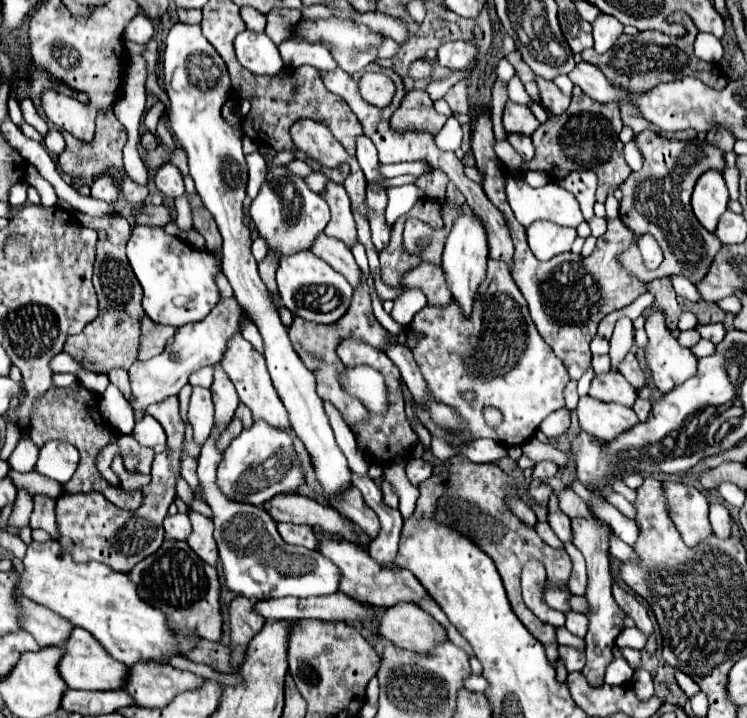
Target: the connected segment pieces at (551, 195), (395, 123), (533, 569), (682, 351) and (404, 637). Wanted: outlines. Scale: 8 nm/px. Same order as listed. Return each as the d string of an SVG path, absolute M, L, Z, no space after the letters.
M510 174L510 176L506 176L506 192L508 192L510 208L512 208L516 220L522 226L530 226L534 220L550 220L550 222L560 224L560 226L572 226L572 228L576 228L584 220L582 212L580 212L580 206L578 206L578 200L574 198L574 194L568 192L568 190L564 190L556 182L548 182L542 188L530 188L524 182L522 176Z
M410 90L400 108L390 118L390 128L394 132L428 132L436 135L444 126L446 116L438 114L432 106L430 96L424 90Z
M530 561L522 570L522 596L526 606L546 624L554 627L563 626L563 618L559 611L551 609L542 600L542 582L546 579L546 571L541 562Z
M660 310L648 316L646 334L650 340L646 346L646 364L660 392L668 392L672 386L678 386L696 374L698 358L688 348L682 348L672 332L668 332Z
M398 602L382 610L376 622L376 634L412 652L428 652L436 642L446 638L446 630L412 602Z

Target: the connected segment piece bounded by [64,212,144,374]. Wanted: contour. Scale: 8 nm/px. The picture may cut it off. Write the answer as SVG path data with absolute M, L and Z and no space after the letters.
M84 212L78 214L78 222L92 230L106 232L106 238L98 240L96 244L96 262L94 262L94 288L98 294L100 314L78 336L68 336L64 352L68 352L76 362L80 362L84 370L104 372L104 374L116 366L128 370L138 356L140 318L144 314L142 290L126 258L126 242L130 238L130 224L120 214L96 218Z

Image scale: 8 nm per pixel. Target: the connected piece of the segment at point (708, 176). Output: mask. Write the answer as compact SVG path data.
M708 170L696 182L696 188L692 194L692 210L700 220L700 224L706 230L714 232L718 218L726 212L728 200L730 200L728 188L724 184L722 174L718 170Z

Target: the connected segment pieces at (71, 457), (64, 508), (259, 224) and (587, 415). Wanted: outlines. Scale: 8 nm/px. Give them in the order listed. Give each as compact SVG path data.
M48 442L40 448L36 472L60 484L66 484L78 470L80 452L68 442Z
M166 398L164 402L152 404L146 410L154 416L168 436L168 452L156 454L152 462L152 482L142 488L144 502L134 512L124 512L112 506L100 492L80 492L80 494L60 494L56 500L56 522L60 532L60 544L76 562L102 562L116 572L130 572L140 560L154 554L162 540L164 528L162 520L168 514L168 506L176 498L176 476L180 472L180 448L184 440L184 422L178 414L178 398Z
M260 146L258 152L266 160L266 180L250 206L254 228L266 238L272 250L278 250L280 256L292 254L296 250L308 250L308 246L312 246L312 238L316 238L316 234L320 234L330 220L330 208L326 200L312 192L304 178L292 174L286 166L274 166L272 158L276 156L276 150L272 146Z
M582 396L572 414L584 432L596 434L598 438L616 438L620 430L628 430L628 426L638 422L638 416L632 408L614 402L602 402L592 396Z

